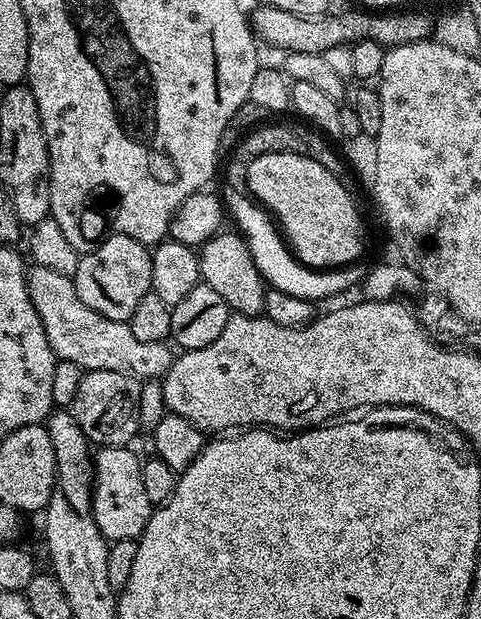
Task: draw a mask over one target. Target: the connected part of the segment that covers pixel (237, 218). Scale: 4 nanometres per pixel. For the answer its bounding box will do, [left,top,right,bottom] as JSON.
[220,125,364,303]

